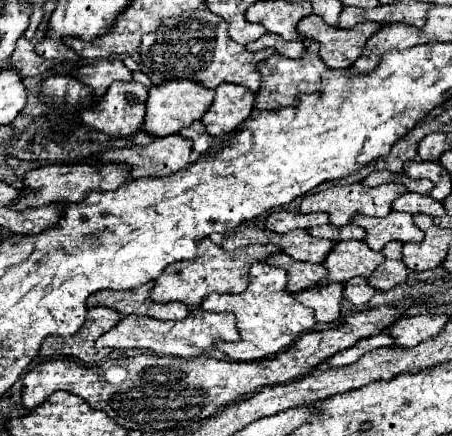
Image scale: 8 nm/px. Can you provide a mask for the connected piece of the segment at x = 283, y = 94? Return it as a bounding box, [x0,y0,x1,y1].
[257,42,329,110]

